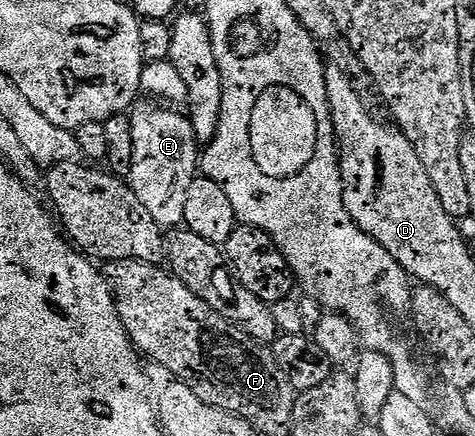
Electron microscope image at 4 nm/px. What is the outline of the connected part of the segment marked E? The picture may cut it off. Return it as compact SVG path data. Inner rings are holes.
M131 112L132 165L128 184L141 205L162 229L174 229L184 223L190 185L200 169L200 144L193 123L183 112Z

